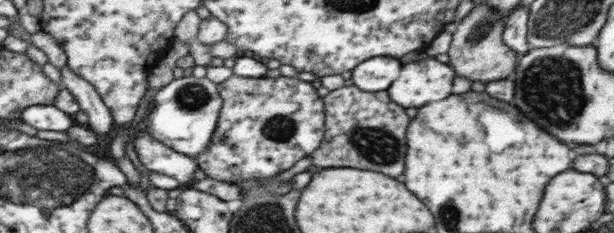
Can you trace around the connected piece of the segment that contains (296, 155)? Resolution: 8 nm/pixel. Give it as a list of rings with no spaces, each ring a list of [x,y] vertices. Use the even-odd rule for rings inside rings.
[[[232,75],[224,82],[221,82],[221,98],[225,98],[225,106],[221,106],[221,126],[217,126],[217,138],[213,138],[213,146],[209,146],[209,150],[205,154],[196,157],[195,160],[200,170],[205,174],[205,177],[217,180],[218,182],[240,182],[240,180],[250,180],[251,178],[271,178],[275,177],[284,170],[291,168],[297,160],[308,156],[319,148],[321,141],[324,140],[323,136],[323,108],[321,98],[317,96],[315,88],[309,82],[302,82],[296,77],[283,77],[278,78],[242,78]]]

